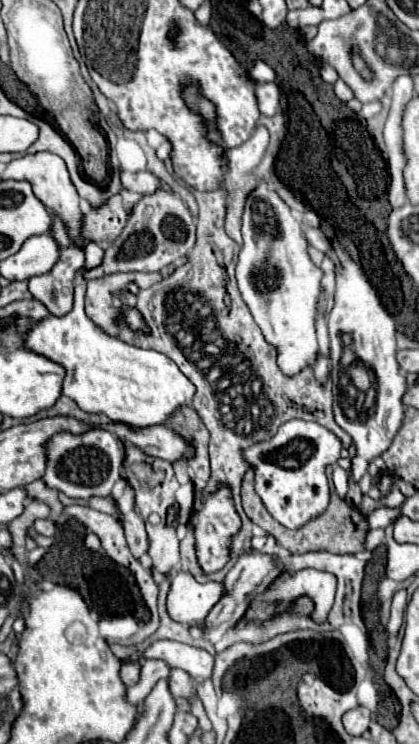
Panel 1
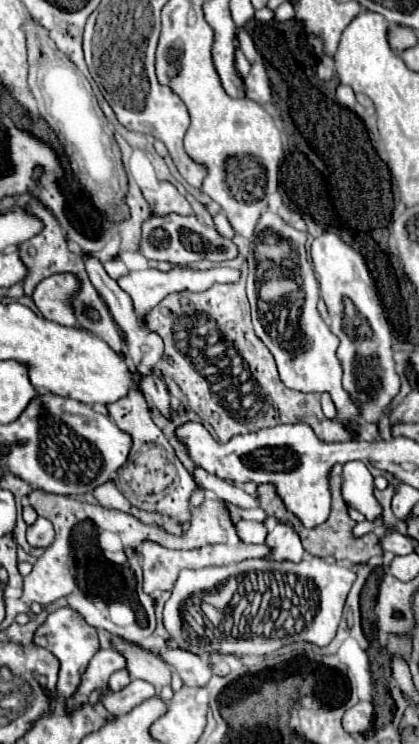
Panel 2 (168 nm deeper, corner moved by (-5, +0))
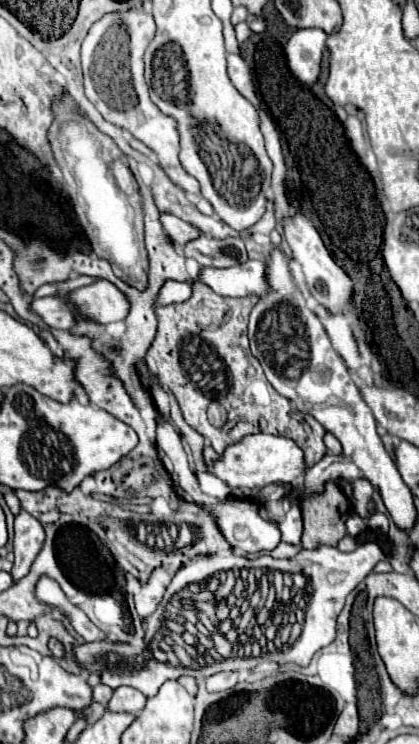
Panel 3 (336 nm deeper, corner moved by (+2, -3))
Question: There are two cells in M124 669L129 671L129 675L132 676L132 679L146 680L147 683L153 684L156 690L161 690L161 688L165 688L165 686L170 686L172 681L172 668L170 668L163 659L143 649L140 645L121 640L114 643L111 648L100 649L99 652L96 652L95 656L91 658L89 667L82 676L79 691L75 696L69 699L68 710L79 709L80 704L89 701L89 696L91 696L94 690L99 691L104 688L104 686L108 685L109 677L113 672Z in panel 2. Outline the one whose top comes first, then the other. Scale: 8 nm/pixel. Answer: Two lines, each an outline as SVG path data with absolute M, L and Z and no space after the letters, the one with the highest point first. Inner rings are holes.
M124 640L112 646L118 648L119 652L126 657L126 670L129 671L132 679L146 680L147 683L153 684L156 690L170 686L172 668L163 659L143 649L140 645Z
M118 648L100 649L91 658L87 671L84 672L79 691L69 699L68 710L79 709L80 704L89 701L89 696L94 690L101 690L108 685L108 680L113 672L124 670L127 666L126 657Z

